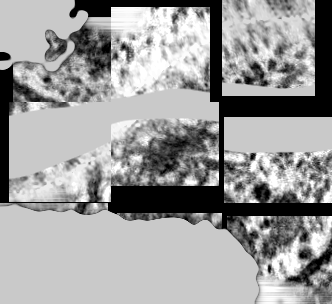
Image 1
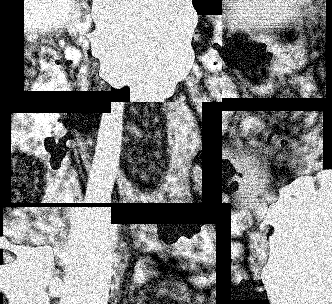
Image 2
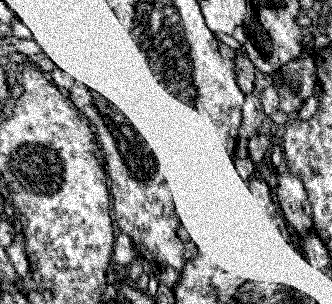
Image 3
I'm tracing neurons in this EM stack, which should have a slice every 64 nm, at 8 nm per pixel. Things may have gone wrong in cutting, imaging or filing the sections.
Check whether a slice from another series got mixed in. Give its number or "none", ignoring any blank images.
1

